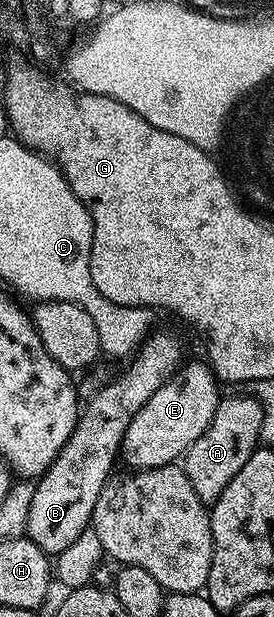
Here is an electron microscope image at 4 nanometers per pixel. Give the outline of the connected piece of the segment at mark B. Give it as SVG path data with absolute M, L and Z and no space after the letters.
M157 331L143 339L141 347L125 364L127 367L107 387L100 388L87 403L85 400L72 437L60 449L54 464L35 482L25 534L51 557L61 554L91 526L96 497L100 497L100 489L112 478L114 458L119 458L122 438L132 417L140 413L148 397L183 362L181 341L166 331Z

